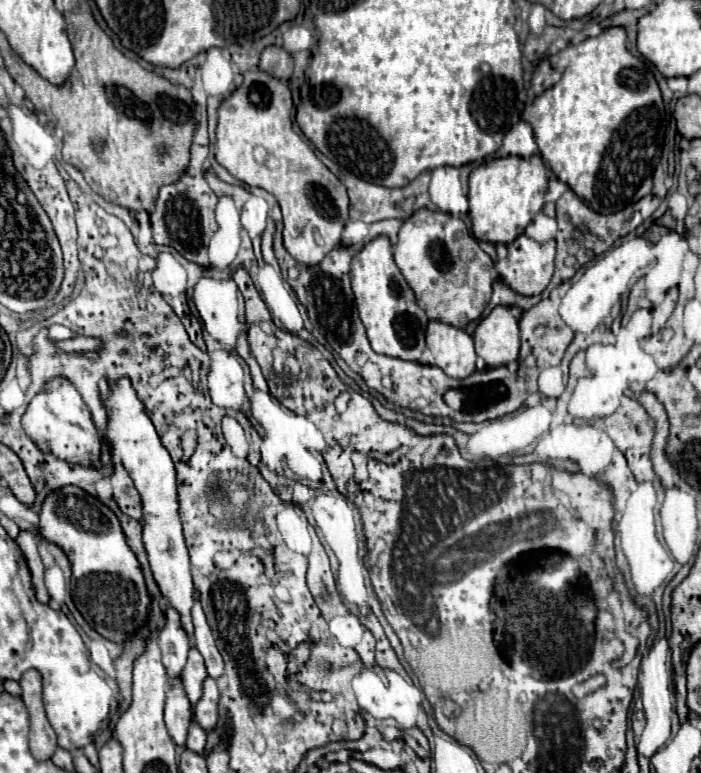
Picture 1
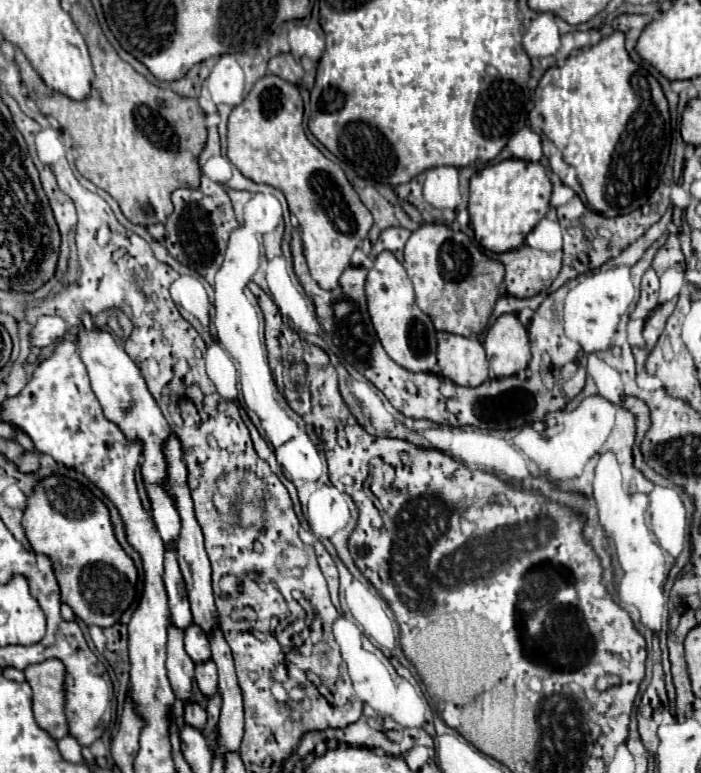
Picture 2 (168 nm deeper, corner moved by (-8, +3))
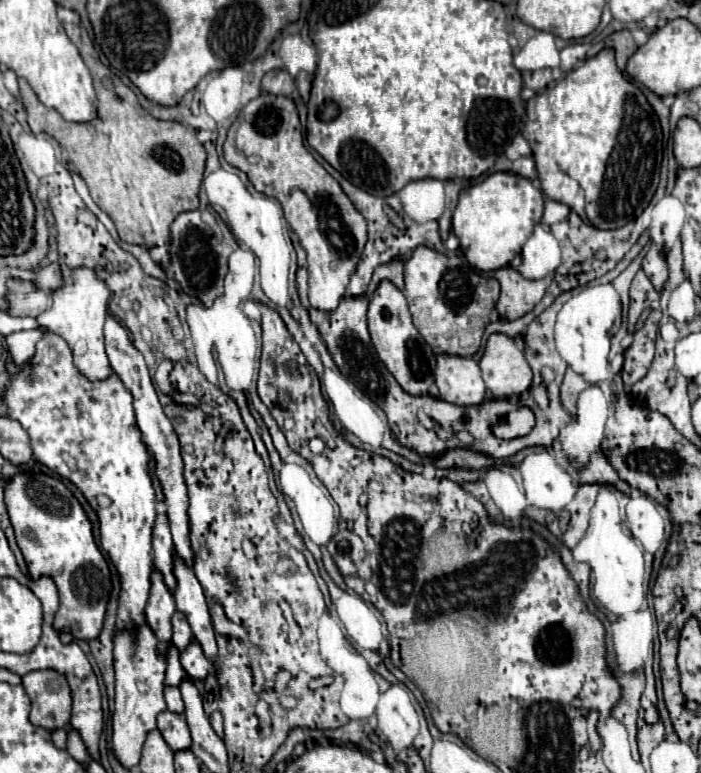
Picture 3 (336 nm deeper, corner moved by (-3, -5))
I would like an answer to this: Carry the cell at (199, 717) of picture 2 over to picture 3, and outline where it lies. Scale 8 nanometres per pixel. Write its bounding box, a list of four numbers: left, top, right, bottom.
[165,685,183,713]

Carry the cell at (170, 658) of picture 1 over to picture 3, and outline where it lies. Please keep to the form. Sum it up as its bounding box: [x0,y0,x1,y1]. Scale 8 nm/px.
[153,513,175,589]

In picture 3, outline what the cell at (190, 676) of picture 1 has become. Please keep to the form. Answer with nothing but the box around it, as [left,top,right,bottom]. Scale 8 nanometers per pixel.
[171,611,193,649]

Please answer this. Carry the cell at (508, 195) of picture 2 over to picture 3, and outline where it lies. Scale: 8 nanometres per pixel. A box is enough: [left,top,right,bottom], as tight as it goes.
[451,173,543,271]

